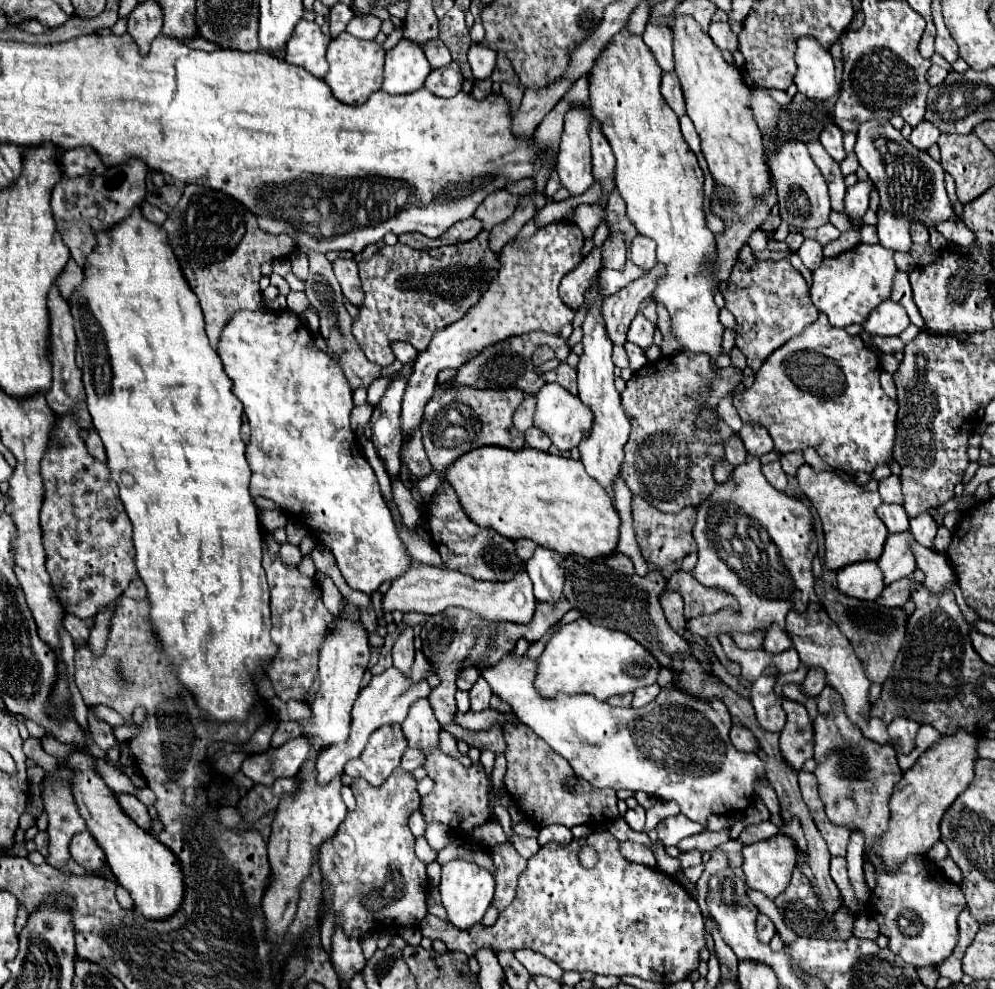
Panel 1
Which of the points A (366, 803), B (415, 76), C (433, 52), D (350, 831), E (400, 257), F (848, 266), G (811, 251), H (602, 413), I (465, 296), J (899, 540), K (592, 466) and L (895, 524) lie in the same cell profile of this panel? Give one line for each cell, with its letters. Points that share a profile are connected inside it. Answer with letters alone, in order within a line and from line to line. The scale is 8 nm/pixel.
A D
B
C
E I
F
G
H K
J
L

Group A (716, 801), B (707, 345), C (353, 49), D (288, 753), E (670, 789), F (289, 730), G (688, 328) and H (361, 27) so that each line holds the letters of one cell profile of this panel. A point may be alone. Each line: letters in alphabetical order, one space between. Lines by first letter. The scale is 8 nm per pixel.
A E
B G
C
D
F
H

